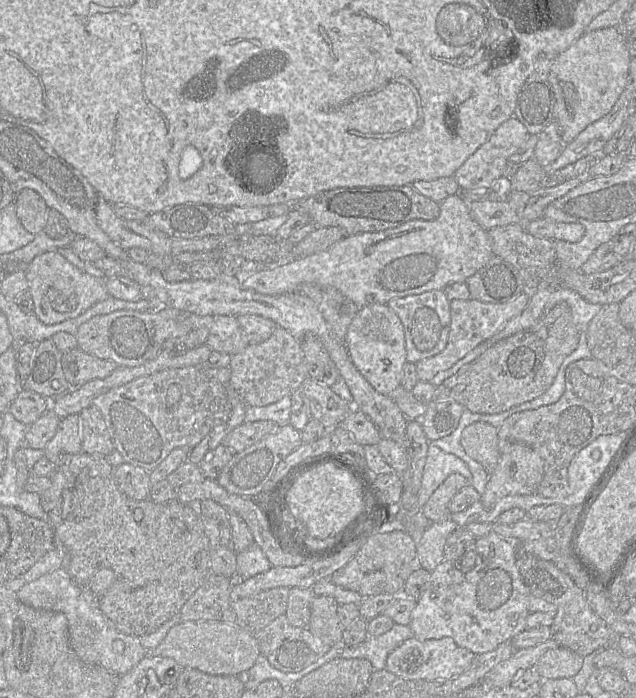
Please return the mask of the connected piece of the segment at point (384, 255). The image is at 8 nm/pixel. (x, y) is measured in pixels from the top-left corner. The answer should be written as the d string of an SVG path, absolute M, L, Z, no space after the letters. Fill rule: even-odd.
M457 193L439 203L439 216L432 221L414 219L380 232L365 232L342 239L329 248L303 258L280 262L244 275L245 288L266 295L299 292L302 284L331 286L352 300L359 310L371 304L387 304L391 299L443 290L448 284L465 282L494 256L488 231L471 216L470 205Z

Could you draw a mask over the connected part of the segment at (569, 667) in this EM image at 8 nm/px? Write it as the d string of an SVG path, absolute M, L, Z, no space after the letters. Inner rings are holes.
M559 646L542 655L536 663L536 669L542 680L573 679L582 669L583 663L583 656L567 647Z

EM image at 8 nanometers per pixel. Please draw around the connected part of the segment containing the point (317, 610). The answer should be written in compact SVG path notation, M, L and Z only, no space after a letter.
M316 595L311 606L308 629L330 647L342 640L344 630L338 618L338 606L334 598L322 595Z

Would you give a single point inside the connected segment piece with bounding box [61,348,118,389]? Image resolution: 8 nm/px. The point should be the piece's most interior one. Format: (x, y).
(79, 367)

